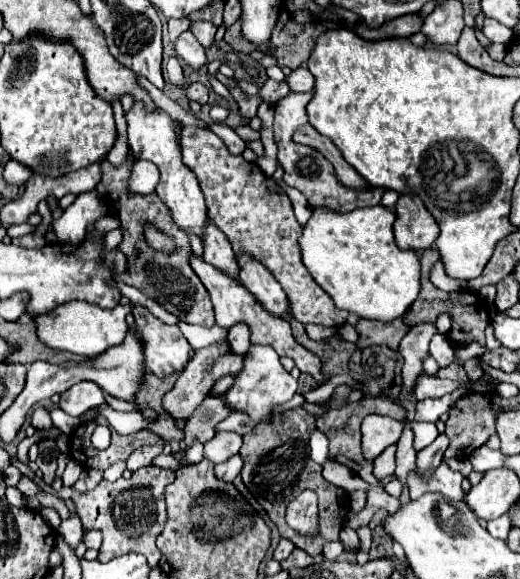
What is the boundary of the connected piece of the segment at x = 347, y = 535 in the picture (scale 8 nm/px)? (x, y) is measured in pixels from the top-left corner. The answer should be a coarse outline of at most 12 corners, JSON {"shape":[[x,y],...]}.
{"shape":[[348,526],[340,532],[340,540],[350,548],[359,550],[360,540]]}

